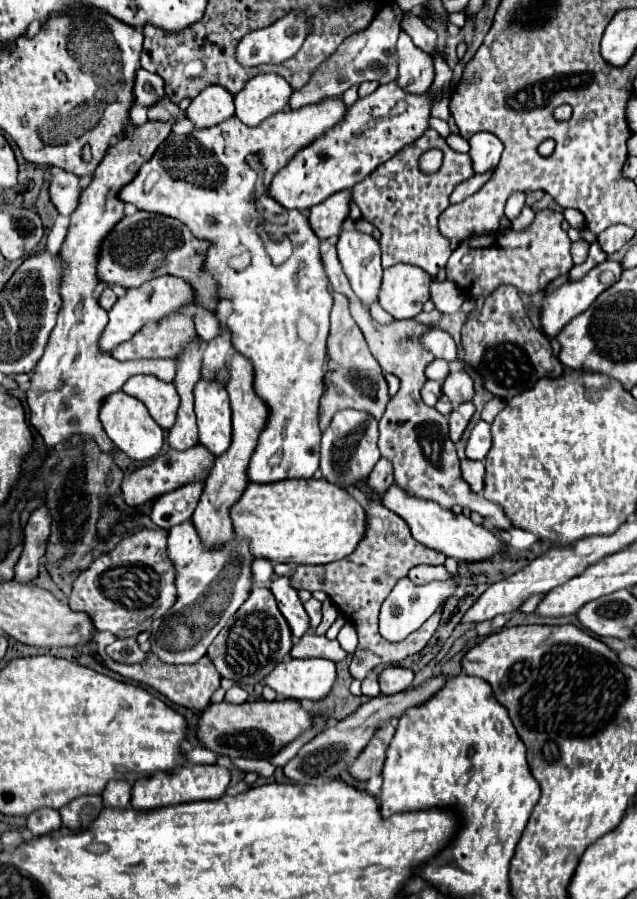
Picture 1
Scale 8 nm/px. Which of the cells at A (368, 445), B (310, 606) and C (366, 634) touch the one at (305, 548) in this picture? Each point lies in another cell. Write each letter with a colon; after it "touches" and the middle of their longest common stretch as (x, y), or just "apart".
A: touches (333, 483)
B: apart
C: touches (343, 557)

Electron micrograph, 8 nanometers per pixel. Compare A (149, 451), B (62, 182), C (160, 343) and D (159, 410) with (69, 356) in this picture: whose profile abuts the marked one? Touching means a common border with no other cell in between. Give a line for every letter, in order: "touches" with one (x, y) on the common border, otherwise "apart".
A: touches (101, 423)
B: touches (77, 205)
C: touches (141, 358)
D: touches (147, 374)

